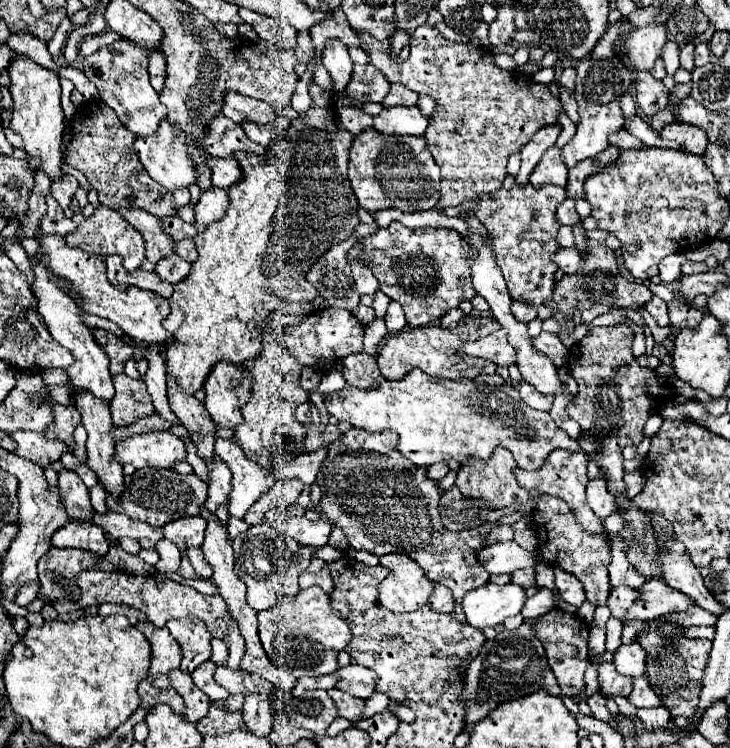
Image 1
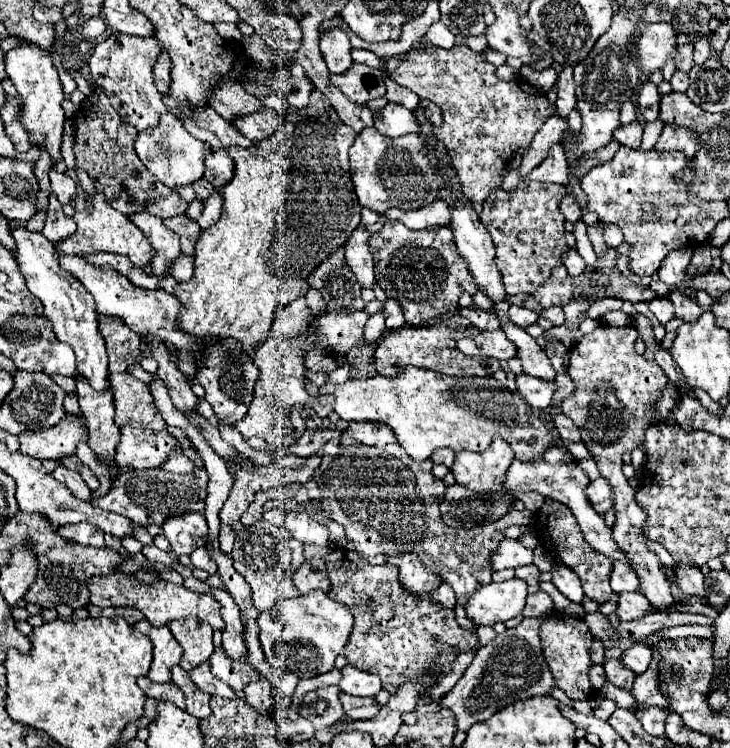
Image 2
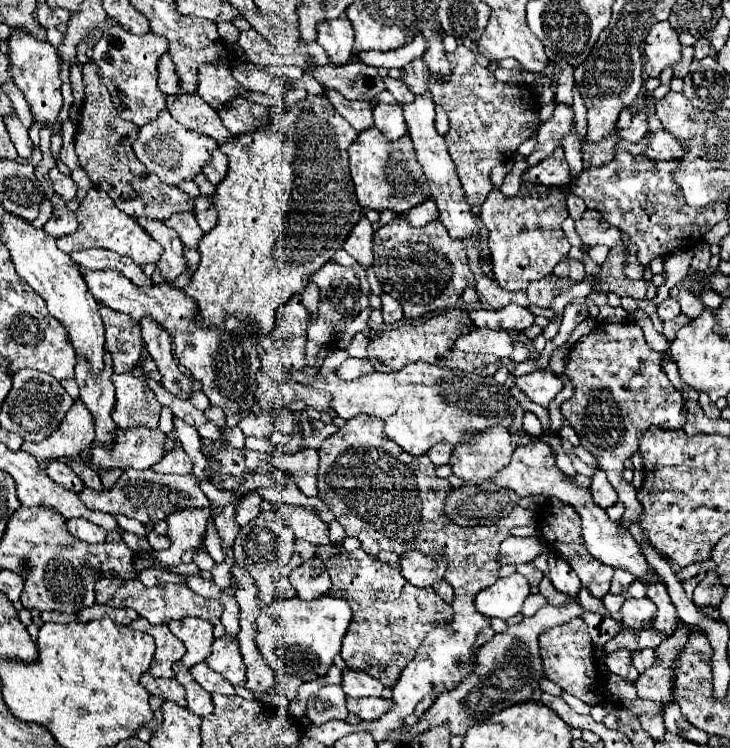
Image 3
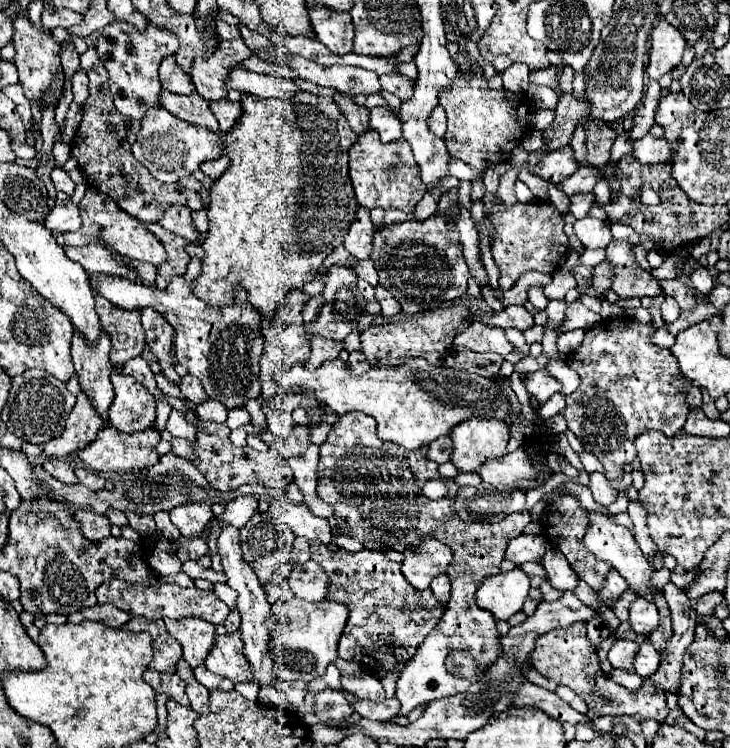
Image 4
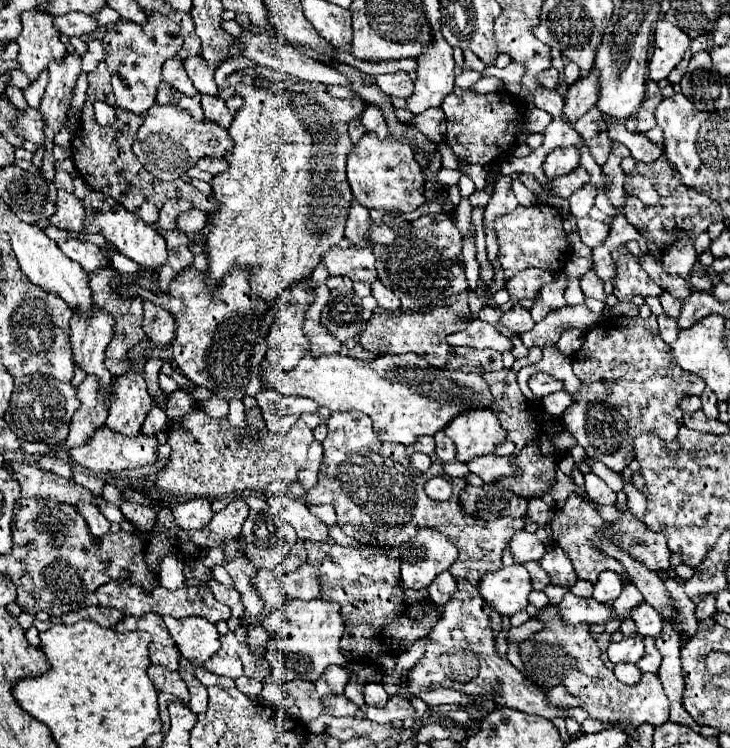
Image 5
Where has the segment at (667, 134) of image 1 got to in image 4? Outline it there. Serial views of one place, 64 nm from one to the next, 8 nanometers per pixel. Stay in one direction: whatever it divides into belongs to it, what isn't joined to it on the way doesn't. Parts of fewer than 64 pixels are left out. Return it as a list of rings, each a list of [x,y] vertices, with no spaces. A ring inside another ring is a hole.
[[[628,136],[628,144],[634,150],[634,158],[640,160],[642,164],[656,164],[656,162],[664,162],[670,160],[672,156],[672,148],[668,146],[668,142],[664,138],[654,138],[654,136],[644,136],[640,140],[632,140]]]

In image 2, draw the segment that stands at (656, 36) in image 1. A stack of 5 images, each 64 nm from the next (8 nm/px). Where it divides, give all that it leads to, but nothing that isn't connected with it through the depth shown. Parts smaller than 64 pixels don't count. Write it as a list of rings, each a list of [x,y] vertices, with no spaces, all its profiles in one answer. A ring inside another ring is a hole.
[[[656,22],[648,24],[638,34],[638,60],[640,70],[650,76],[656,70],[662,70],[662,66],[676,56],[676,32],[668,22]]]

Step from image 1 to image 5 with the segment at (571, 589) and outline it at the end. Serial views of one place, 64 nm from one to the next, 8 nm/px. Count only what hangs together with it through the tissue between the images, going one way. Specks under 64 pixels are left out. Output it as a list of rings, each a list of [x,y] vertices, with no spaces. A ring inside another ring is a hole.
[[[556,544],[548,546],[548,552],[544,554],[544,558],[538,564],[548,572],[548,576],[552,578],[552,584],[556,584],[556,586],[570,588],[576,582],[576,572],[574,572],[572,560]]]

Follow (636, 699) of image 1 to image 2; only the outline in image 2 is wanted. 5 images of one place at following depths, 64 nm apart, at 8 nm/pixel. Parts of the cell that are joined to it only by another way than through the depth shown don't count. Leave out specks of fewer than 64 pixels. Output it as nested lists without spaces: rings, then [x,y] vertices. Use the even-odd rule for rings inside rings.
[[[660,650],[654,652],[652,664],[644,674],[638,674],[631,689],[631,693],[636,698],[636,702],[640,704],[650,704],[650,706],[658,706],[658,708],[668,708],[670,702],[668,698],[664,698],[664,694],[660,692],[660,674],[658,674],[658,666],[660,666]]]

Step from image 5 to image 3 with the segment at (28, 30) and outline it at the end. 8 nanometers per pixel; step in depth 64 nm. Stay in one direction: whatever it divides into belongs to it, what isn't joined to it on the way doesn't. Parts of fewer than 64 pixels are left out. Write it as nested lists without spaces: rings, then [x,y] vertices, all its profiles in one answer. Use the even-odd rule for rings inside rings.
[[[16,28],[12,30],[12,36],[8,40],[10,44],[10,72],[14,76],[16,86],[22,90],[24,98],[30,104],[32,110],[32,118],[48,124],[54,132],[60,132],[60,124],[58,124],[58,112],[62,108],[62,94],[60,94],[60,60],[56,54],[56,48],[46,42],[46,40],[38,40],[34,38],[26,28]]]

